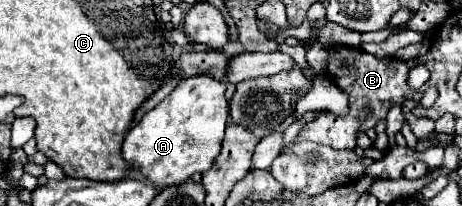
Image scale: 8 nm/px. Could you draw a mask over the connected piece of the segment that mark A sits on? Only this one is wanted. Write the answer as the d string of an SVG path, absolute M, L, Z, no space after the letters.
M209 75L185 79L125 135L121 157L139 167L143 177L157 189L183 183L193 173L207 171L213 165L213 159L221 151L227 117L225 83L209 79Z

